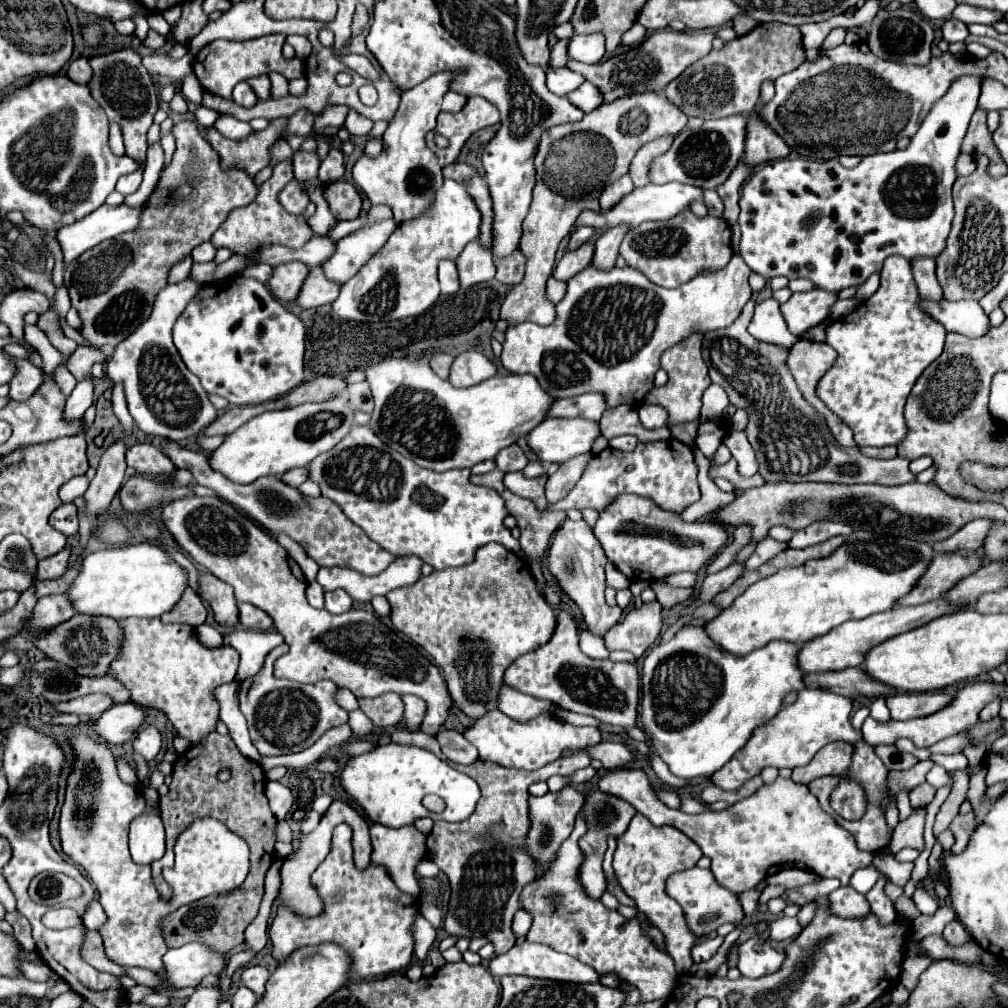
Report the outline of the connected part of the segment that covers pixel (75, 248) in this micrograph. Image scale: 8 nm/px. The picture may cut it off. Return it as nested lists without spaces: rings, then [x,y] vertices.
[[[126,204],[120,206],[100,206],[92,214],[84,216],[82,220],[62,226],[56,232],[56,240],[60,242],[64,264],[76,260],[82,252],[94,248],[96,244],[114,238],[122,232],[130,232],[140,222],[142,208],[128,208]]]

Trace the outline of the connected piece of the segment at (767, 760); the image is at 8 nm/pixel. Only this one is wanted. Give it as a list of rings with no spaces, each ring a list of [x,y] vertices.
[[[800,690],[794,704],[784,706],[772,720],[764,722],[754,730],[746,746],[728,762],[724,768],[720,768],[716,774],[712,774],[712,784],[722,790],[738,790],[746,780],[758,776],[764,768],[796,768],[806,766],[814,754],[824,748],[830,742],[858,742],[862,738],[862,732],[856,730],[850,722],[852,712],[852,700],[826,692],[826,690]]]

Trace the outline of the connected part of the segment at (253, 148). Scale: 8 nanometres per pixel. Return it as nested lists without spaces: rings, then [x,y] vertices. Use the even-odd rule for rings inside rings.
[[[286,118],[270,120],[270,126],[266,130],[252,132],[238,142],[222,137],[216,128],[208,128],[206,140],[220,154],[224,170],[230,166],[238,166],[244,168],[248,174],[256,176],[264,166],[270,164],[272,158],[270,150],[276,138],[282,136],[284,126],[286,126]]]

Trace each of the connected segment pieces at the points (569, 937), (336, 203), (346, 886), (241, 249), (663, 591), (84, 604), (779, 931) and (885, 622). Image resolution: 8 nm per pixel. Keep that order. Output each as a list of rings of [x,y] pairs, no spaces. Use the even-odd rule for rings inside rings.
[[[578,816],[572,836],[560,846],[556,858],[544,866],[542,876],[524,886],[520,904],[522,910],[532,914],[534,920],[526,940],[552,946],[556,952],[564,952],[592,966],[600,976],[608,970],[616,970],[622,980],[632,982],[640,990],[642,1002],[666,1000],[676,986],[674,960],[668,954],[660,954],[656,946],[642,938],[636,918],[628,920],[620,916],[618,910],[606,908],[600,900],[590,898],[580,884],[580,866],[584,862],[584,854],[578,846],[578,838],[584,832],[586,824]]]
[[[344,180],[330,182],[324,186],[324,198],[338,220],[354,220],[360,216],[362,198],[358,190]]]
[[[348,825],[336,826],[332,850],[316,868],[316,890],[324,898],[326,914],[316,918],[300,918],[286,906],[278,908],[268,930],[272,940],[272,956],[278,962],[284,962],[288,954],[302,946],[332,942],[344,948],[352,960],[350,980],[400,972],[410,964],[414,950],[410,924],[418,914],[418,904],[414,904],[414,898],[400,894],[384,870],[376,870],[376,866],[368,866],[368,870],[356,870],[352,862],[351,838],[352,830]]]
[[[280,160],[276,166],[274,166],[274,174],[270,180],[266,180],[262,186],[260,186],[260,192],[256,196],[254,202],[250,202],[248,206],[244,208],[236,208],[228,214],[228,218],[222,222],[222,226],[214,232],[212,236],[212,242],[216,248],[232,248],[234,254],[248,254],[250,250],[258,248],[258,246],[264,246],[264,244],[282,244],[282,246],[290,246],[290,248],[300,248],[304,246],[312,236],[314,232],[310,230],[310,226],[306,224],[306,218],[302,220],[302,216],[294,216],[294,214],[288,214],[276,194],[280,188],[284,188],[290,180],[294,178],[292,174],[292,162],[290,160]]]
[[[654,582],[650,587],[654,592],[656,592],[656,598],[662,602],[662,606],[664,608],[670,608],[670,606],[674,606],[674,604],[678,604],[678,602],[684,602],[694,590],[692,588],[680,588],[680,590],[672,590],[670,586],[666,586],[666,584],[660,584],[660,582]]]
[[[140,542],[126,548],[108,548],[84,556],[80,574],[68,588],[68,600],[76,614],[120,618],[156,618],[168,612],[186,588],[180,564],[164,554],[156,544]]]
[[[780,916],[778,920],[774,920],[774,922],[770,924],[770,938],[772,938],[772,940],[776,940],[776,942],[796,938],[800,932],[802,932],[802,926],[798,924],[798,920],[796,920],[796,918]]]
[[[940,598],[940,600],[936,600],[936,602],[928,602],[928,604],[924,604],[924,606],[892,608],[892,610],[886,610],[886,612],[874,614],[872,618],[844,622],[844,624],[840,624],[838,628],[830,630],[828,634],[824,634],[824,636],[816,636],[816,638],[812,638],[810,642],[806,642],[806,644],[800,648],[800,654],[796,656],[796,664],[798,664],[798,668],[800,668],[802,672],[806,672],[806,674],[808,674],[808,672],[826,672],[826,670],[844,670],[844,668],[850,668],[850,666],[858,666],[858,664],[862,664],[864,654],[866,654],[872,646],[876,646],[876,644],[880,644],[880,642],[884,642],[884,640],[888,640],[888,638],[892,638],[892,636],[896,636],[896,634],[908,632],[908,630],[912,630],[912,628],[916,628],[916,626],[920,626],[920,624],[924,624],[924,622],[930,622],[930,620],[942,616],[942,614],[954,612],[954,610],[956,610],[954,606],[946,604],[946,602]]]

